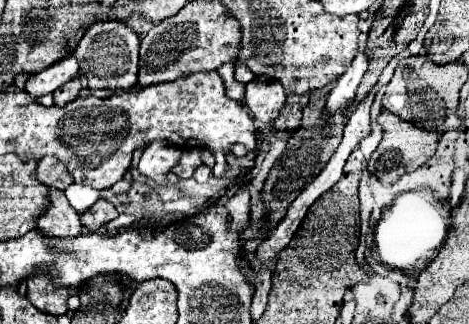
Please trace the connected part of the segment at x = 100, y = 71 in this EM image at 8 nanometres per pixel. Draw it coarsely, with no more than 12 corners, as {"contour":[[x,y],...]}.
{"contour":[[90,27],[74,51],[90,91],[134,89],[140,37]]}

